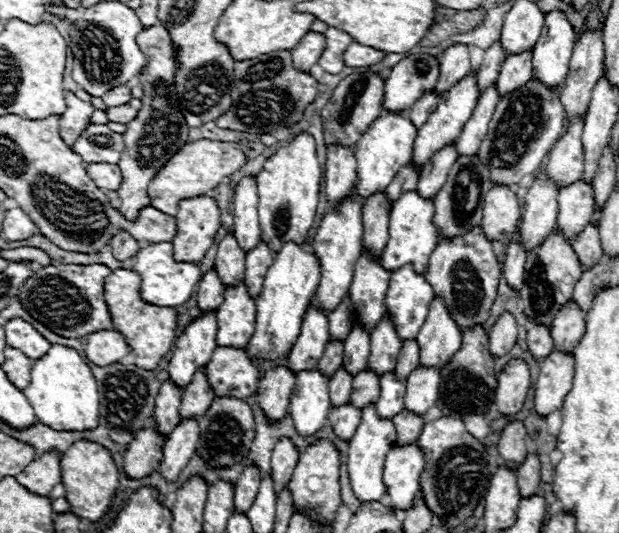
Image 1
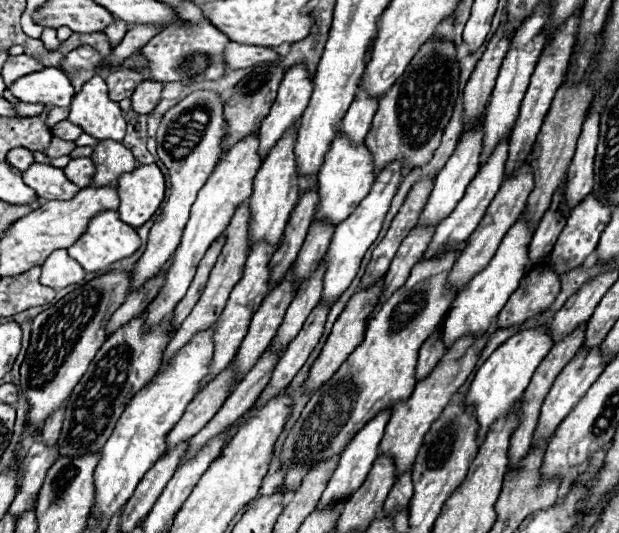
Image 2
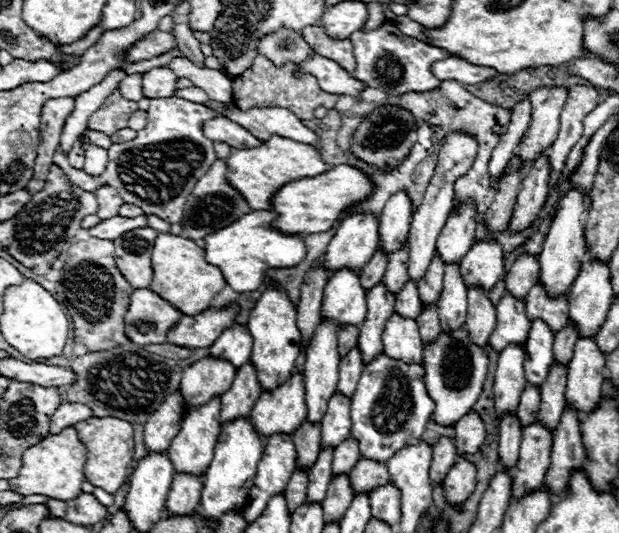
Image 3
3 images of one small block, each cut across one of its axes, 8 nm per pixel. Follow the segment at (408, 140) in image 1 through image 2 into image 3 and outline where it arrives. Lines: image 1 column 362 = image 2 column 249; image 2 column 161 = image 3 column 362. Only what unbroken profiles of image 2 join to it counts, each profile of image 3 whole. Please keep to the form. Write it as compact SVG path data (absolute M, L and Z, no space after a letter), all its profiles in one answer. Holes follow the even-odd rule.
M342 270L332 274L324 288L322 298L322 318L338 324L338 328L346 326L360 326L366 318L366 298L360 286L360 278L350 272Z

